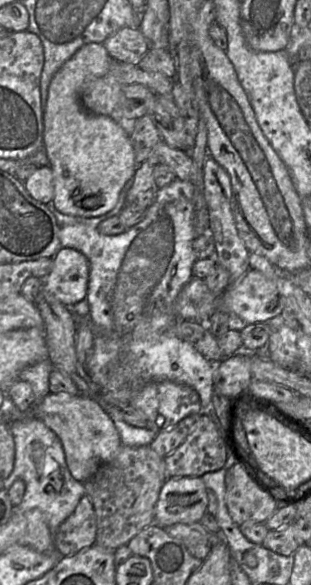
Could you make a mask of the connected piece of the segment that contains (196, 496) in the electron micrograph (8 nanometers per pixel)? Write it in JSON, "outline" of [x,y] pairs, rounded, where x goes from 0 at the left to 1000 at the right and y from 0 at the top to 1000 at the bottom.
{"outline":[[[643,815],[537,817],[521,831],[498,865],[495,896],[534,903],[556,896],[640,892],[666,874],[666,832]]]}

